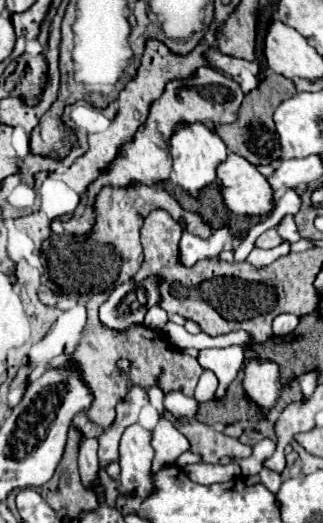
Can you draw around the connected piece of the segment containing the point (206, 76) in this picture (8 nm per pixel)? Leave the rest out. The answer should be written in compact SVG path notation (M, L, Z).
M198 67L192 77L188 79L174 79L168 81L164 87L164 95L152 103L148 119L136 129L136 135L132 141L124 143L116 157L110 161L108 171L100 173L98 179L94 179L88 189L86 189L86 207L80 207L82 213L80 217L72 217L70 221L60 221L62 227L70 233L90 233L94 225L94 197L104 185L114 185L114 187L126 187L132 181L140 181L146 185L154 185L158 181L164 181L170 177L172 169L172 157L168 151L168 139L172 135L172 127L178 121L188 121L188 123L204 123L214 131L216 123L232 123L236 119L238 107L242 103L244 91L238 87L238 83L210 67Z

